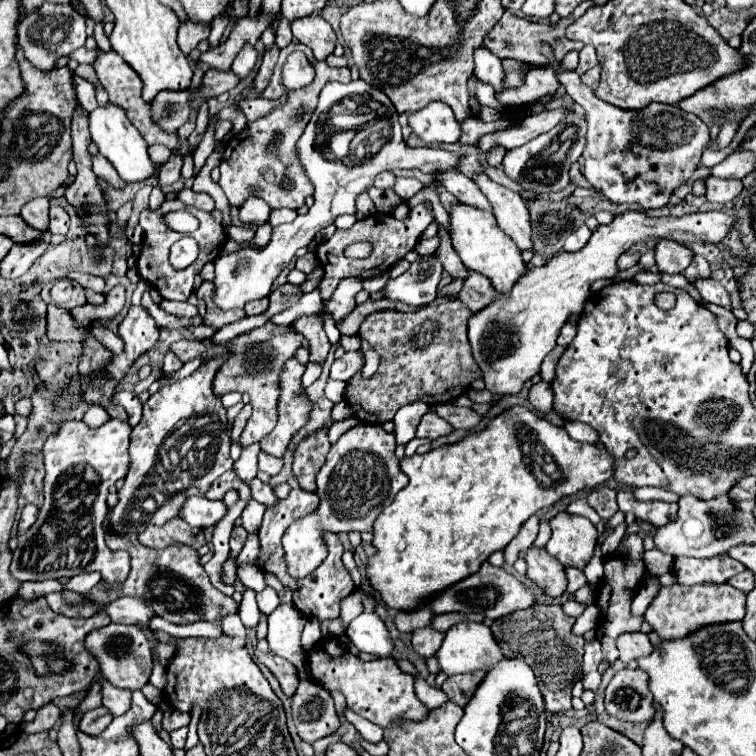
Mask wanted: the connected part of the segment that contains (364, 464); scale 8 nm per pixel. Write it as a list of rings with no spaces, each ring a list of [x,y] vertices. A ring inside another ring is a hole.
[[[362,422],[342,434],[330,448],[326,464],[316,476],[320,508],[314,514],[296,520],[282,538],[290,576],[308,576],[326,558],[326,548],[318,548],[320,532],[372,532],[372,524],[382,508],[386,508],[398,490],[406,486],[406,474],[400,470],[394,448],[394,432],[386,432],[380,424]]]

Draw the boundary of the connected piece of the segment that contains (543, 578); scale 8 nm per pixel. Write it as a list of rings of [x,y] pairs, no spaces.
[[[530,548],[526,552],[526,562],[528,562],[526,576],[534,584],[538,584],[546,596],[558,598],[564,594],[566,584],[568,584],[564,566],[558,564],[558,560],[554,560],[544,548],[540,548],[540,550]]]

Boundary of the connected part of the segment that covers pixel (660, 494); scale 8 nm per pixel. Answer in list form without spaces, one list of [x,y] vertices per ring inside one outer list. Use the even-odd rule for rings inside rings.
[[[640,487],[633,488],[632,492],[635,498],[640,501],[662,500],[666,502],[678,502],[678,496],[674,492],[668,492],[668,490],[662,490],[662,488]]]

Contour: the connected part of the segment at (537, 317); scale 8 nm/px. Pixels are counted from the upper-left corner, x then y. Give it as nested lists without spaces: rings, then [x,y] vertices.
[[[626,210],[616,214],[610,224],[600,224],[596,230],[592,230],[586,248],[578,252],[562,250],[544,266],[528,268],[526,274],[514,282],[510,292],[498,294],[490,306],[472,314],[468,320],[468,340],[474,360],[482,370],[486,390],[494,394],[518,394],[522,384],[540,372],[544,356],[556,346],[560,328],[572,314],[582,312],[584,302],[590,296],[590,284],[600,278],[614,278],[618,272],[618,256],[630,250],[634,244],[646,242],[648,238],[668,238],[686,246],[694,242],[722,242],[732,224],[734,218],[720,210],[668,218],[654,218],[648,212]]]

